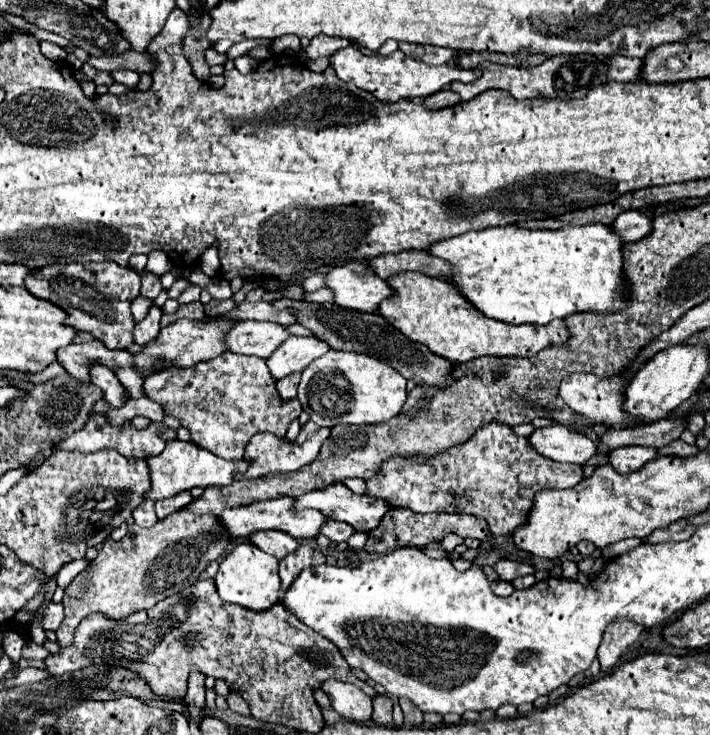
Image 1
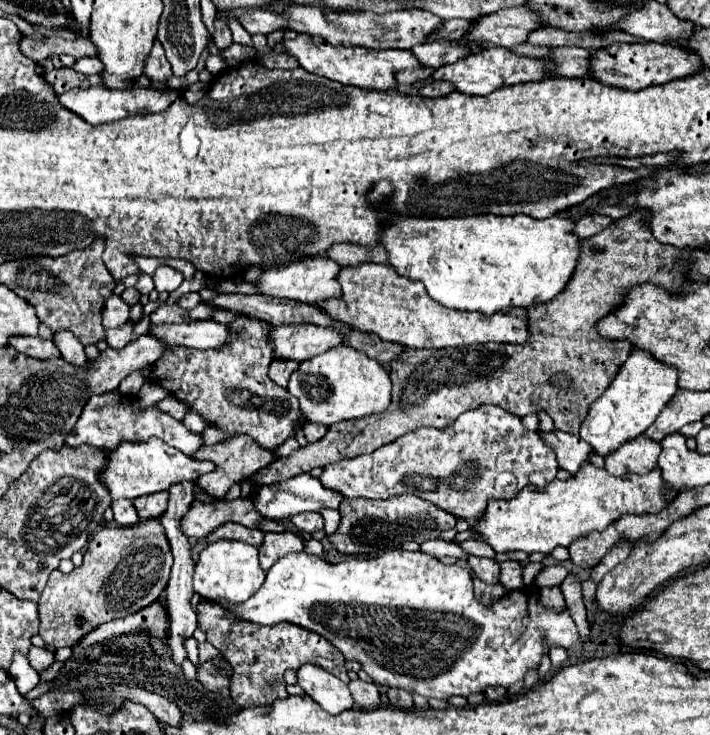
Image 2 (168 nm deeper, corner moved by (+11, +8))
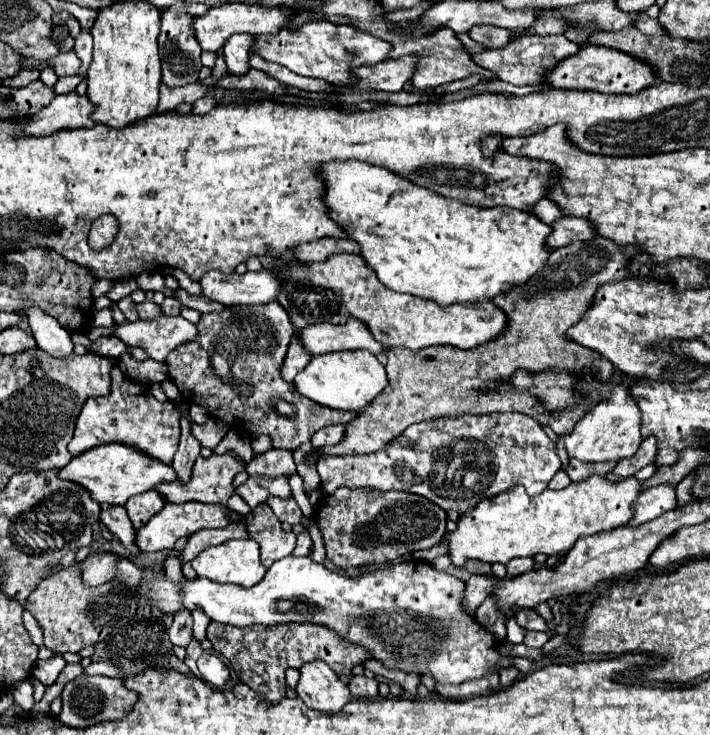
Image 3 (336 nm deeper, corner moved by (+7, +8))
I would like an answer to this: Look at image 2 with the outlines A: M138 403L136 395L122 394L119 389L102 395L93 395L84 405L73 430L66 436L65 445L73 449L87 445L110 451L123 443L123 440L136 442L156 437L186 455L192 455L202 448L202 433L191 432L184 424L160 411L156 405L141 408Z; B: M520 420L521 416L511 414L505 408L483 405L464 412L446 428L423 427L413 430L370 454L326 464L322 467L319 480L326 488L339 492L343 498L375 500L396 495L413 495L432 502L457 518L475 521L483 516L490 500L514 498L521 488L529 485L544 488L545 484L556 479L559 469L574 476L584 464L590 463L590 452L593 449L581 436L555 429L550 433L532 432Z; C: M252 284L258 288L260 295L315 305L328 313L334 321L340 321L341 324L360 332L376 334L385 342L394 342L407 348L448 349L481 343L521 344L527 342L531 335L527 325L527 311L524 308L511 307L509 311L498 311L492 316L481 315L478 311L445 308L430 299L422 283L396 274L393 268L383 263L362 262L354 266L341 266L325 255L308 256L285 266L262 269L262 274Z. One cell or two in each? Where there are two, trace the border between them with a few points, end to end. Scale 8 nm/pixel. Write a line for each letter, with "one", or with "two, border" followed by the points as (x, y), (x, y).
A: one
B: two, border (538, 432), (545, 444), (554, 453), (559, 468)
C: two, border (341, 266), (336, 275), (340, 294), (327, 299), (319, 299), (315, 304)

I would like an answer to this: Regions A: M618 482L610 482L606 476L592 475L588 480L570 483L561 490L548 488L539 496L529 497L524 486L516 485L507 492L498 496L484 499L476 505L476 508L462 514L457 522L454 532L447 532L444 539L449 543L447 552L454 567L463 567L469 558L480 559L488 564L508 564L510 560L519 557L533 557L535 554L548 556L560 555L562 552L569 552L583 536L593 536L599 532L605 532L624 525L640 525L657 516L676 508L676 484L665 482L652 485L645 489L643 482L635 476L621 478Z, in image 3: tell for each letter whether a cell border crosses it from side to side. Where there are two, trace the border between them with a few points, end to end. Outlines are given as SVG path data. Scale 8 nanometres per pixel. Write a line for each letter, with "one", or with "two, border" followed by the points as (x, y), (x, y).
A: two, border (644, 488), (635, 500), (634, 515), (630, 523)

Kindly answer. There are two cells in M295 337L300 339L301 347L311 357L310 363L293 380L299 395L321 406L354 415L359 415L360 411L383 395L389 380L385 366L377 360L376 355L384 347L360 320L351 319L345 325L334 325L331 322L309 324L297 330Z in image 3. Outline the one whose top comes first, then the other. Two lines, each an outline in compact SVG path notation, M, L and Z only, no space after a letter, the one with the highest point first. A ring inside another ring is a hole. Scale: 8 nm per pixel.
M357 319L348 320L345 325L331 322L309 324L297 330L295 337L300 339L301 347L304 347L309 357L349 350L367 350L377 355L384 348L370 334L367 326Z
M367 350L338 351L311 357L310 363L293 380L299 395L337 411L359 415L389 384L385 366Z

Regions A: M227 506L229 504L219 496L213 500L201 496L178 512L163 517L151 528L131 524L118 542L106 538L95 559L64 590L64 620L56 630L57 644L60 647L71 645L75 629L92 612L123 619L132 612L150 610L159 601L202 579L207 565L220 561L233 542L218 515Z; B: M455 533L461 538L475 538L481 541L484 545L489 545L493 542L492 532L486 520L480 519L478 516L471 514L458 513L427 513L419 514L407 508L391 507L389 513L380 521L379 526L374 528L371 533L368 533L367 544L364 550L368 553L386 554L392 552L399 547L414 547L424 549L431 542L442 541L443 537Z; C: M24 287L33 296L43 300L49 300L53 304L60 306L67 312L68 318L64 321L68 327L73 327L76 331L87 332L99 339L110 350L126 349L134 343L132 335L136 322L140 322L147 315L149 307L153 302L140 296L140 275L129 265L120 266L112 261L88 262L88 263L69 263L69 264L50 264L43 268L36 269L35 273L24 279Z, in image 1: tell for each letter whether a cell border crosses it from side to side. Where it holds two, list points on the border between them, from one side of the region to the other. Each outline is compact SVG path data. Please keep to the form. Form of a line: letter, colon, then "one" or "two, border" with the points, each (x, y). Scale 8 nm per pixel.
A: one
B: one
C: two, border (139, 295), (130, 303), (130, 311), (136, 321)

